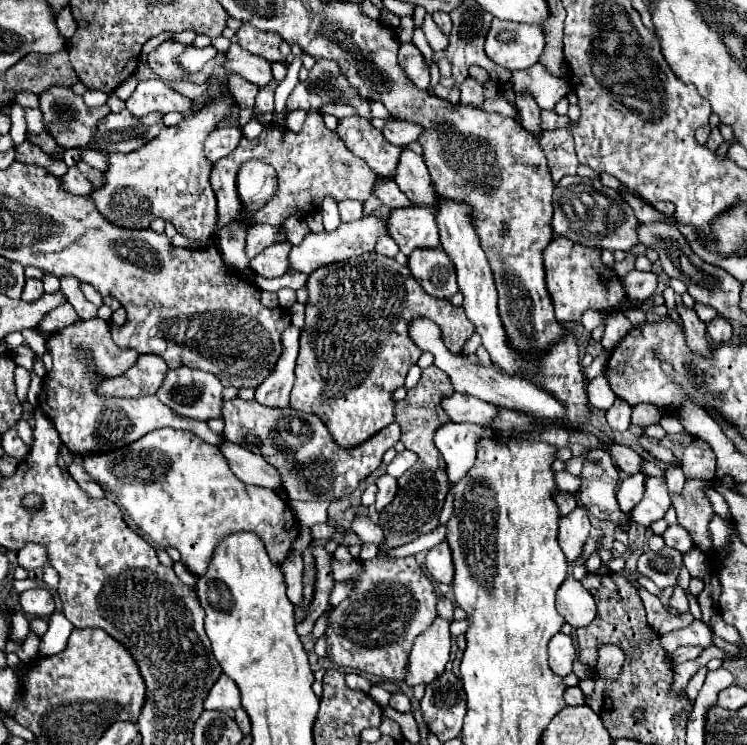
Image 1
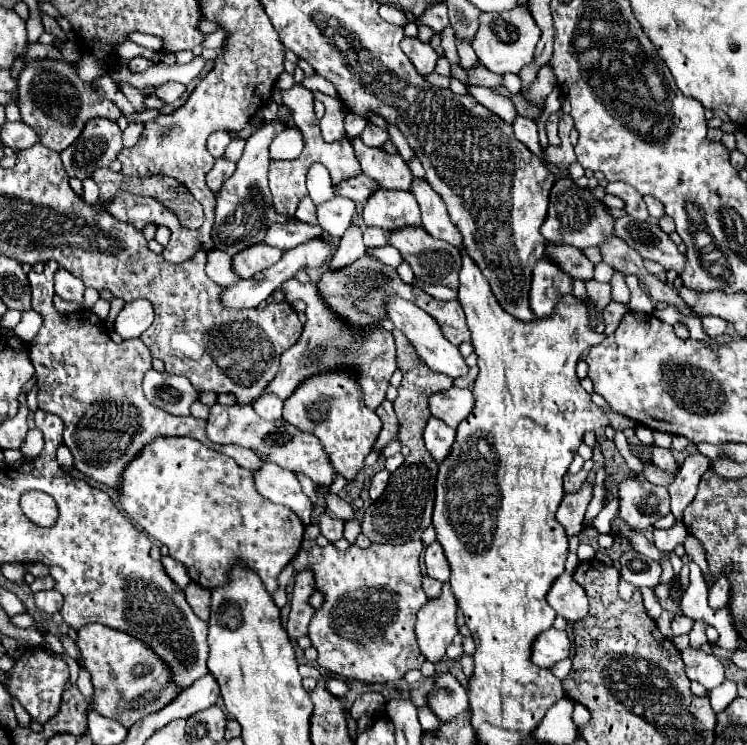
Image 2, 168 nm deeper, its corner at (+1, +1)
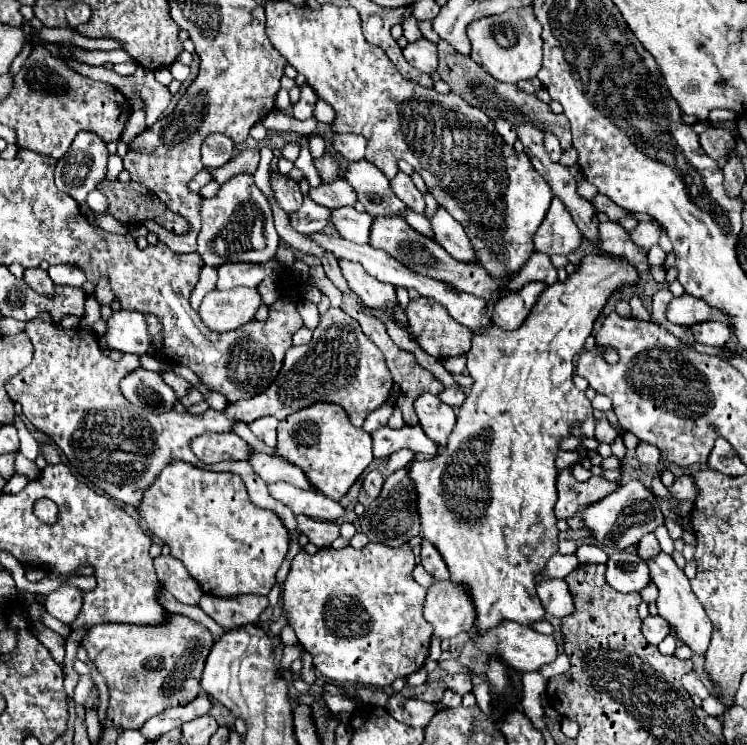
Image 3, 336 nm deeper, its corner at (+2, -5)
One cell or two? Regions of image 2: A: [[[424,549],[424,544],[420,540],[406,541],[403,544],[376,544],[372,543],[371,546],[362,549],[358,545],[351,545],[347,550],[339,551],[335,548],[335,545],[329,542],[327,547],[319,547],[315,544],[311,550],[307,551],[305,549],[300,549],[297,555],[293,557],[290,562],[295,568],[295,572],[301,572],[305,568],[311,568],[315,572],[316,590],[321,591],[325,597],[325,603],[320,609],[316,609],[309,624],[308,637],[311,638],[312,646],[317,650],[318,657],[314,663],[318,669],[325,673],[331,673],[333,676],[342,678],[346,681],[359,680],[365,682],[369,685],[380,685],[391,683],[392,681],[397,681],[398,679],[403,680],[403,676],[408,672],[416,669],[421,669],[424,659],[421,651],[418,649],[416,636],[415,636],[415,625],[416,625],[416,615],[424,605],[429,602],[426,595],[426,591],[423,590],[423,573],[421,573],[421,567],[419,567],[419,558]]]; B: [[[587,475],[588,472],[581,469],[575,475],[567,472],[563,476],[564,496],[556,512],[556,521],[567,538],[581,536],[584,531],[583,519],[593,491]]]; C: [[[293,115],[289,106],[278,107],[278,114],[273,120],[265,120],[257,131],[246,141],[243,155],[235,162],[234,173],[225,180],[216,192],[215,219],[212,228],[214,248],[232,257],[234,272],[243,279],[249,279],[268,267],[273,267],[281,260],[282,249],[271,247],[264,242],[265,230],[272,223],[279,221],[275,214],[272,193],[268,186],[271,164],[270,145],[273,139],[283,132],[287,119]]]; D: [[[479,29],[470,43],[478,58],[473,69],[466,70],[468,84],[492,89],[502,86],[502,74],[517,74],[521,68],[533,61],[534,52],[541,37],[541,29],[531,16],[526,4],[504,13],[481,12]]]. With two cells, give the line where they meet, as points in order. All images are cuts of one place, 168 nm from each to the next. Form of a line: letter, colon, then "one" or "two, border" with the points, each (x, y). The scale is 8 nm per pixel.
A: one
B: two, border (586, 479), (577, 492), (564, 494)
C: two, border (263, 242), (250, 244), (232, 257)
D: two, border (478, 62), (490, 71), (501, 75)

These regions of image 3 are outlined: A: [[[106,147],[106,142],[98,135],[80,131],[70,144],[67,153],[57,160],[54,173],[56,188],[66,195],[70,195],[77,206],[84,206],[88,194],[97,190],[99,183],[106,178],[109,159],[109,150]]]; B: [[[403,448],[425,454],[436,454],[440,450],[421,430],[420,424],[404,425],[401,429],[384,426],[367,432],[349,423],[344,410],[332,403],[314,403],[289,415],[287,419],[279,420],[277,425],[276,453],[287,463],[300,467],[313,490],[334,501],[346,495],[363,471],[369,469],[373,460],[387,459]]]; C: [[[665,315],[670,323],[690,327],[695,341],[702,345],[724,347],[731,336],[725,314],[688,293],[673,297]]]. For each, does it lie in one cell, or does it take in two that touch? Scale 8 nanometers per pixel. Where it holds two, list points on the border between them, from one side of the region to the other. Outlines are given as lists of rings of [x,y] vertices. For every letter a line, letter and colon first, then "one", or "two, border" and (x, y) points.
A: one
B: two, border (369, 432), (368, 434), (372, 442), (372, 455), (375, 458)
C: two, border (725, 321), (718, 319), (704, 320), (696, 322), (691, 328)

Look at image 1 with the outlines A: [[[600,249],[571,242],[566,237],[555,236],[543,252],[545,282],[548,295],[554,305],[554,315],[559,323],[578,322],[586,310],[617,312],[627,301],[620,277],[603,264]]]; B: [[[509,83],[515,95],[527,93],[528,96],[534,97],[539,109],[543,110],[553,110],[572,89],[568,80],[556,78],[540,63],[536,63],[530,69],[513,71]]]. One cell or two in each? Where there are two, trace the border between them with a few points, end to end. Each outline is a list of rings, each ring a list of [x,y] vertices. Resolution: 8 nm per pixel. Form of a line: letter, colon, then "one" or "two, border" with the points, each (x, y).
A: one
B: one

